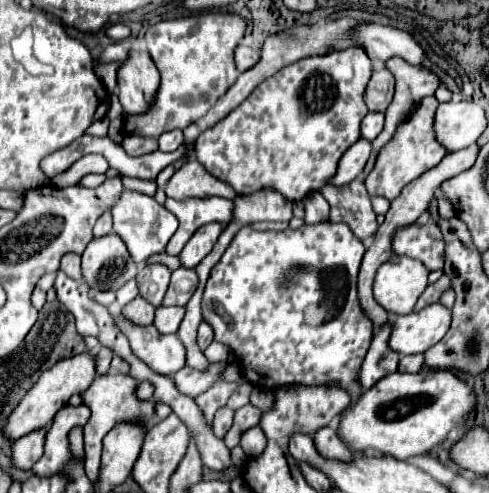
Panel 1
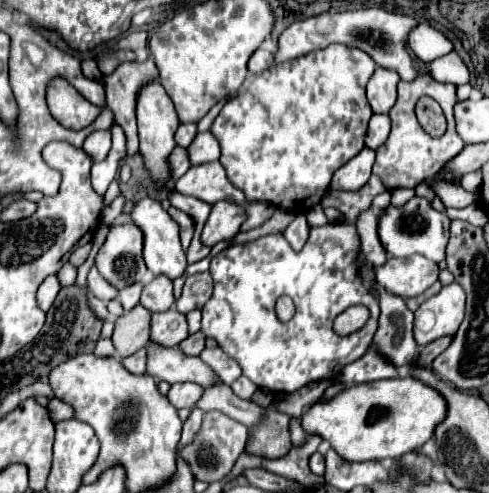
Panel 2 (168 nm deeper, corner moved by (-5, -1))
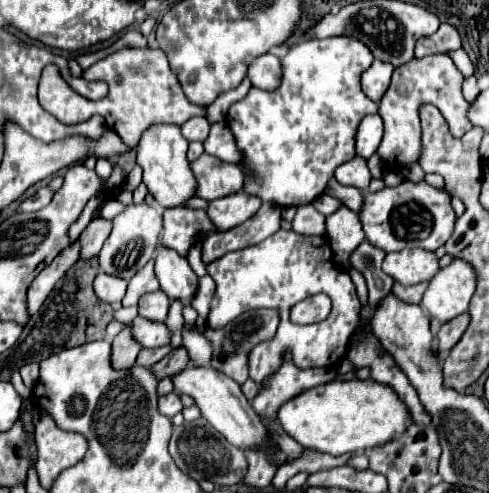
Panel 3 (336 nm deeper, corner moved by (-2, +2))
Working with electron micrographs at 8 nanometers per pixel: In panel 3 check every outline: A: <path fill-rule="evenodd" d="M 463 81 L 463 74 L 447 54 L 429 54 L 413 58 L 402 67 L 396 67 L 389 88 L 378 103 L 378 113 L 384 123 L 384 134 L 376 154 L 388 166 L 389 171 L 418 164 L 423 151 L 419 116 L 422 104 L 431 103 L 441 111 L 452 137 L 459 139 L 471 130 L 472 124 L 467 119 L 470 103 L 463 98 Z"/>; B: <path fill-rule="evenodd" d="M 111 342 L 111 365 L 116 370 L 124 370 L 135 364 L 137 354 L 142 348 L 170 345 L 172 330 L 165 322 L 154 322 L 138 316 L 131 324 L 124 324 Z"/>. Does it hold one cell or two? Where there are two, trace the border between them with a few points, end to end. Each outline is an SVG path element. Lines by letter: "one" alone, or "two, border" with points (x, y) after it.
A: one
B: two, border (130, 324), (131, 336), (142, 347)

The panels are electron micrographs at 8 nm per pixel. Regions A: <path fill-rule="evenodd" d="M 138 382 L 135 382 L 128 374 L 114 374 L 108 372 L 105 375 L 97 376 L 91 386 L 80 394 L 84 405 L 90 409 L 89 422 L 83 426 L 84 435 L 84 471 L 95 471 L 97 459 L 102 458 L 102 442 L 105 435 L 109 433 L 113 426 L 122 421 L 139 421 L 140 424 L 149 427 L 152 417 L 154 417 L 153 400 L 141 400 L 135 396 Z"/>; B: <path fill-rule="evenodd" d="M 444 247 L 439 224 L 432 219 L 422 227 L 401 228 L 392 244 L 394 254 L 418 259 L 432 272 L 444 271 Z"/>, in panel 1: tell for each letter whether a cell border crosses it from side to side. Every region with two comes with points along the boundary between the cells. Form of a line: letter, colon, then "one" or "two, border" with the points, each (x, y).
A: one
B: one

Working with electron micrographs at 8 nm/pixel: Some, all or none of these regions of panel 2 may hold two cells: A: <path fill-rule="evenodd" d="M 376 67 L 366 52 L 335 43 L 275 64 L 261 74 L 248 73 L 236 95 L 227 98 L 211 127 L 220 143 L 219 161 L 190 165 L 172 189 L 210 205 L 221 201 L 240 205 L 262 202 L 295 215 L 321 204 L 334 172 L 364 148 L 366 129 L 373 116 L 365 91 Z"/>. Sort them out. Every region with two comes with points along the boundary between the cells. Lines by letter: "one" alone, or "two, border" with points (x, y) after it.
A: two, border (219, 161), (225, 170), (227, 178), (245, 197), (245, 202)

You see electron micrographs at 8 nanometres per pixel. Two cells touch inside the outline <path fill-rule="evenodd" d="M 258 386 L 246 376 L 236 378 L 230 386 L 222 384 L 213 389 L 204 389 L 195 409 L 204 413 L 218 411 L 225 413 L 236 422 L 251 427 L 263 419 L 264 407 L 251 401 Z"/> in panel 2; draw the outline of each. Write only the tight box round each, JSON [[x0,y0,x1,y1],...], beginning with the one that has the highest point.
[[230,375,258,399],[195,384,264,427]]

